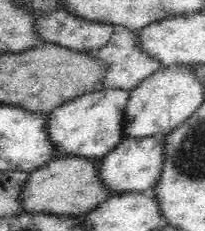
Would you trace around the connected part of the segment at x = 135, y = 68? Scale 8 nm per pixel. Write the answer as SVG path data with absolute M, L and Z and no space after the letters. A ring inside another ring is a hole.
M115 26L112 34L109 43L97 53L97 58L109 66L101 87L133 90L143 79L159 71L159 60L141 48L139 31Z

